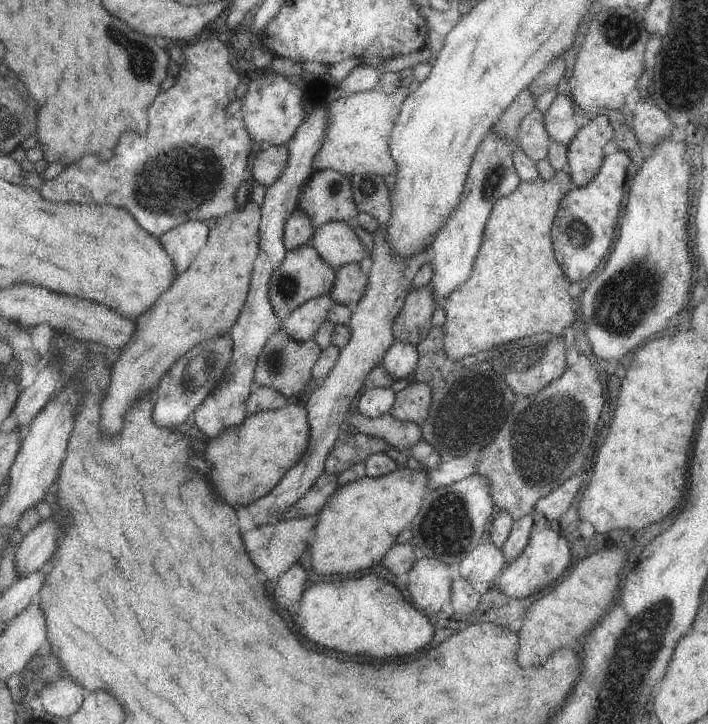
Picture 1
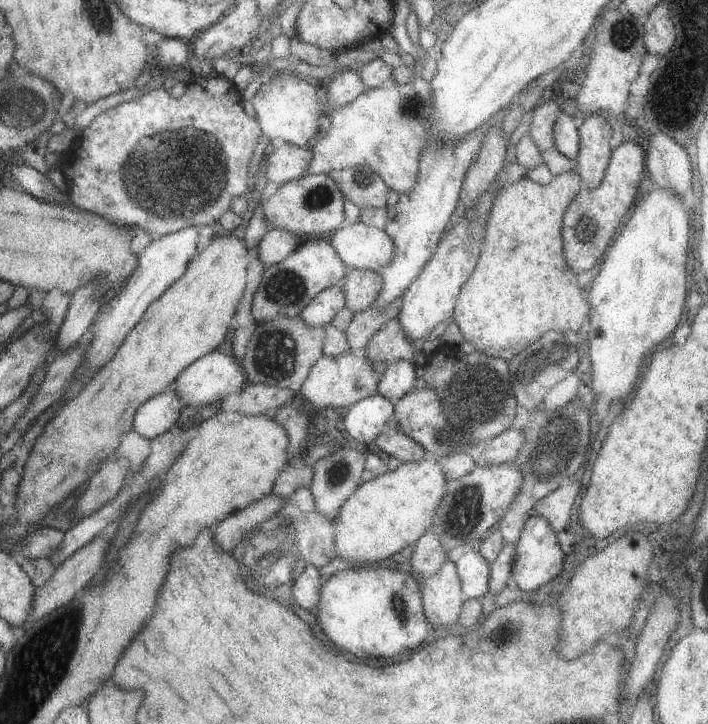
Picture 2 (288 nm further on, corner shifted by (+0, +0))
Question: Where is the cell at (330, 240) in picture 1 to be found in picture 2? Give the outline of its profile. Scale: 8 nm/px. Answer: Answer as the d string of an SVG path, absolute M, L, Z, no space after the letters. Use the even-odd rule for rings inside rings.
M363 222L339 226L331 236L327 236L327 242L347 270L353 268L377 272L393 258L393 244L389 236L383 230L371 228Z

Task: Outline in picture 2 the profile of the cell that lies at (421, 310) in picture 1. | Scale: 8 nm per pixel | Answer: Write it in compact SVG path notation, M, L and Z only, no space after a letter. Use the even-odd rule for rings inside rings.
M389 320L385 322L367 342L363 348L363 354L371 362L395 362L395 360L407 360L411 364L417 362L417 352L413 350L413 340L405 336L399 320Z

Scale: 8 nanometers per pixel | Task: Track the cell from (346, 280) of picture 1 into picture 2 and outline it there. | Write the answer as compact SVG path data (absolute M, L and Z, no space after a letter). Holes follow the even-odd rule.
M349 268L345 276L337 282L345 296L345 308L357 312L367 310L379 294L381 278L371 270L353 270Z

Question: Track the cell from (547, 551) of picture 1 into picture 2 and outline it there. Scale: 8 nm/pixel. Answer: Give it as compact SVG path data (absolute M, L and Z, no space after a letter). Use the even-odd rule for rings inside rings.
M531 516L525 522L521 530L521 538L515 542L515 560L513 560L513 568L509 576L515 588L521 588L523 592L533 592L559 576L559 572L563 570L565 554L561 552L555 534L557 532L551 528L551 524L541 516Z

